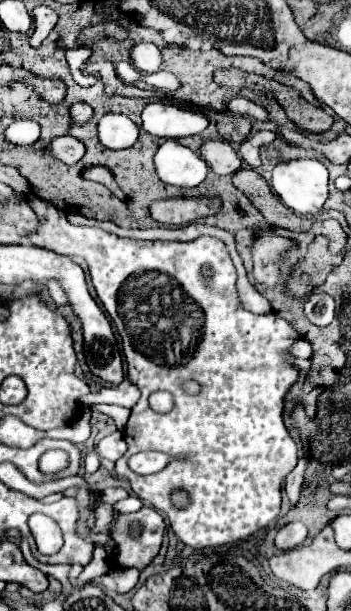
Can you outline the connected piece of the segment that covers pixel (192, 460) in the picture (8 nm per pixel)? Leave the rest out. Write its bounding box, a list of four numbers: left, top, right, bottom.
[24,195,298,549]

